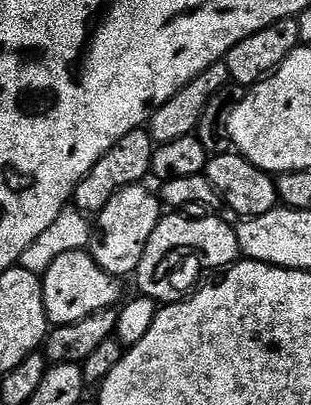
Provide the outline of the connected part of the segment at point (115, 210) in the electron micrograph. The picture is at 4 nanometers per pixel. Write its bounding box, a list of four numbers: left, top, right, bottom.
[90,185,165,280]

